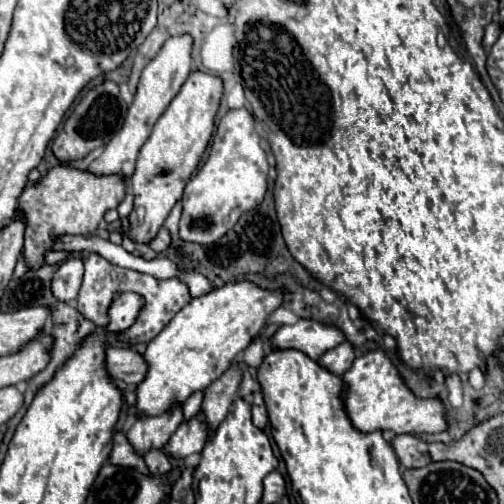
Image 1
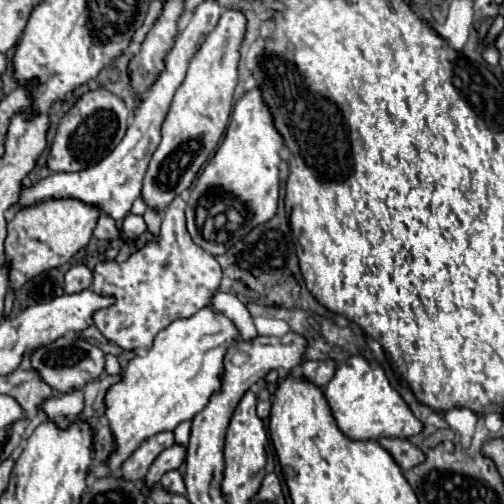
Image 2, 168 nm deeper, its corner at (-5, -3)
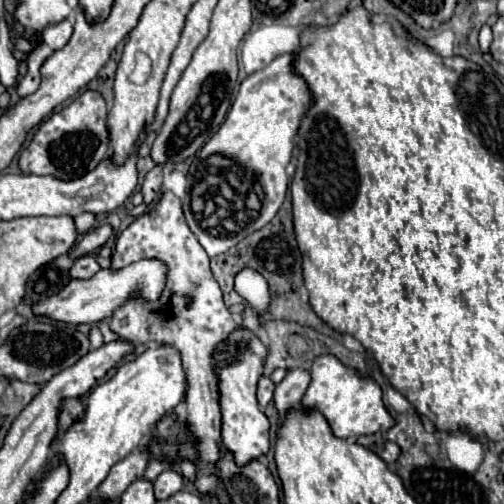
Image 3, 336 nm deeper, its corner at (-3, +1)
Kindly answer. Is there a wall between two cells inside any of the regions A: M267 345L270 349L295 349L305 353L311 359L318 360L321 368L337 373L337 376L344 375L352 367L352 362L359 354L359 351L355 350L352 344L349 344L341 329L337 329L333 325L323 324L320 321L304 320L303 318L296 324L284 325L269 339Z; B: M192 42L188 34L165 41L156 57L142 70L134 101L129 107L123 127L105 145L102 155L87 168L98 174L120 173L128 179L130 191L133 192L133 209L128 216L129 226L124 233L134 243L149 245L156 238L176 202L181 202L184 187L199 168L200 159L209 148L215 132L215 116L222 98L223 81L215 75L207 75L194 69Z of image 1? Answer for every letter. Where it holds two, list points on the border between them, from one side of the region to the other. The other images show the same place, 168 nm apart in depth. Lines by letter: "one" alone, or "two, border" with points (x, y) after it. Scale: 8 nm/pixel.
A: two, border (346, 340), (326, 350), (319, 359)
B: two, border (194, 69), (161, 113), (151, 128), (149, 136), (139, 148), (129, 180)

